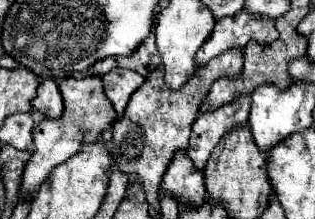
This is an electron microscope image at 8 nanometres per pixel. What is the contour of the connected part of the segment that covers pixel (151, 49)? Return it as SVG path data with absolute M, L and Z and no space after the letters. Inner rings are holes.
M151 33L129 57L117 57L117 65L125 69L133 69L147 77L151 71L159 69L159 55L155 55L155 35Z

